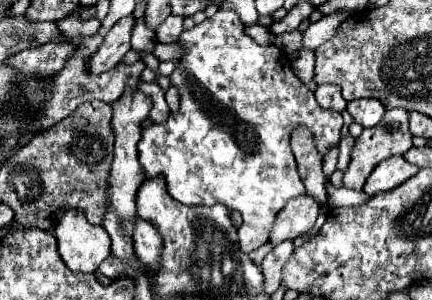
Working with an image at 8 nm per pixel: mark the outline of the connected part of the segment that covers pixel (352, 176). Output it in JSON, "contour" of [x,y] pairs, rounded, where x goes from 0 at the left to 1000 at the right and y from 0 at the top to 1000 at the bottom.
{"contour":[[[903,363],[894,370],[894,383],[884,390],[884,403],[856,430],[843,430],[838,450],[824,463],[824,483],[815,497],[815,537],[796,577],[796,623],[801,630],[824,630],[824,637],[838,637],[852,583],[861,577],[861,563],[907,523],[907,517],[935,517],[949,490],[954,490],[954,443],[944,430],[944,397],[949,397],[949,377],[935,370],[935,363]]]}

